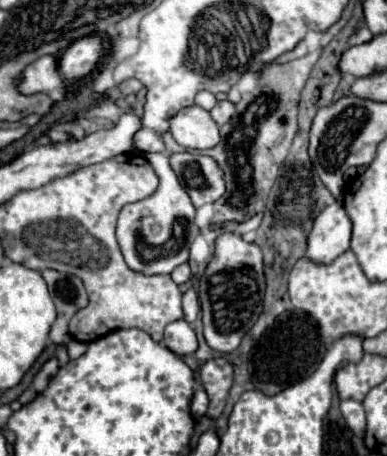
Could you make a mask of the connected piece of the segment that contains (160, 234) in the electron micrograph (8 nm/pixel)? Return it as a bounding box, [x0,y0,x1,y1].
[117,152,199,276]

